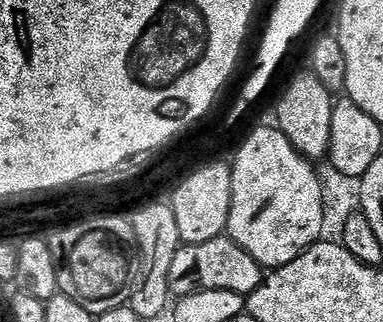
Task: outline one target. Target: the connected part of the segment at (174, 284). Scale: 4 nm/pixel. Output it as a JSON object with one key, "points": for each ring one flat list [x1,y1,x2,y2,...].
{"points":[[224,234,217,238,209,238,209,242,200,244,183,244,173,254,173,262,169,266,169,290,172,297,178,298,197,294,199,289,233,290,233,294,241,294,245,298,263,285,265,269,249,254,249,250,241,250,237,242]]}

